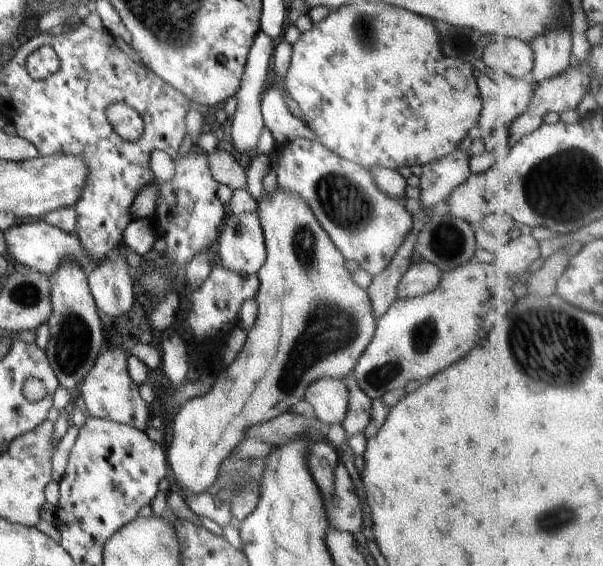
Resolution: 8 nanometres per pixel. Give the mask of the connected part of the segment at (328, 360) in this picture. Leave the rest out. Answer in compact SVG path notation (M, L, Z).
M277 185L272 192L267 192L258 201L258 216L265 241L266 261L261 270L256 274L260 282L260 289L255 297L258 306L258 315L256 323L249 329L249 334L242 351L231 365L224 367L218 373L218 378L212 389L203 397L195 397L185 402L180 408L181 411L175 415L173 419L173 439L171 445L166 451L166 459L175 475L175 479L181 486L179 494L183 496L191 495L207 495L207 491L213 486L220 475L220 468L232 451L238 446L240 441L245 437L245 431L253 425L270 421L283 413L290 412L291 407L298 403L306 393L307 387L315 381L322 378L340 378L341 380L349 377L354 371L355 365L359 357L365 352L369 343L373 340L376 325L372 317L370 302L365 290L358 287L351 278L351 273L345 268L345 259L341 253L335 248L327 233L321 228L318 220L311 212L309 205L296 193L288 190L280 189Z

